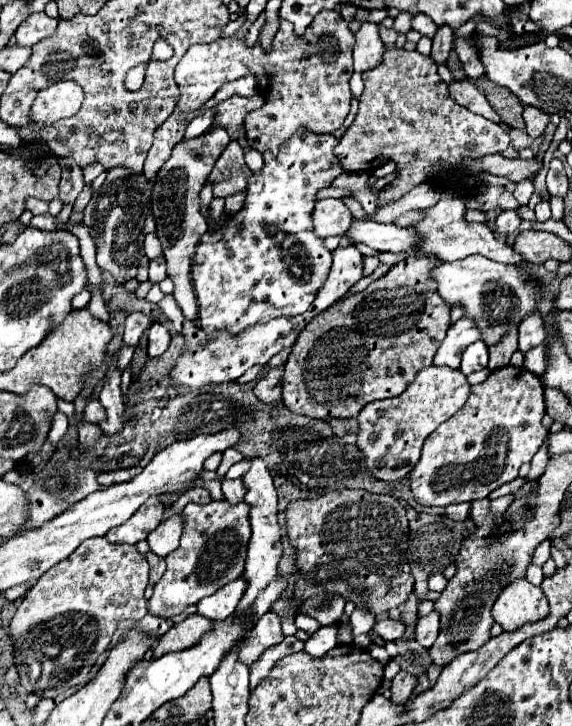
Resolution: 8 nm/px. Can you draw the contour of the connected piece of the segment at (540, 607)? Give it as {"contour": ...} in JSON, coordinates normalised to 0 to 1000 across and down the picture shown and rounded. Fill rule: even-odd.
{"contour":[[[921,798],[893,803],[862,833],[862,850],[879,869],[900,869],[921,858],[956,850],[960,833],[946,809],[928,806]]]}

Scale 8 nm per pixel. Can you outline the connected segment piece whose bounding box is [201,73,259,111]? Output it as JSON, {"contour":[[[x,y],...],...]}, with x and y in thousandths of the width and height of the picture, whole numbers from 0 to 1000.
{"contour":[[[435,101],[435,103],[428,103],[428,106],[421,106],[421,109],[407,112],[407,114],[397,114],[390,123],[383,123],[383,125],[369,134],[369,139],[365,139],[362,145],[355,145],[351,153],[369,150],[369,147],[376,147],[383,139],[393,139],[393,136],[400,136],[400,134],[407,134],[407,131],[421,131],[421,134],[453,131],[453,117],[449,117],[446,101]]]}

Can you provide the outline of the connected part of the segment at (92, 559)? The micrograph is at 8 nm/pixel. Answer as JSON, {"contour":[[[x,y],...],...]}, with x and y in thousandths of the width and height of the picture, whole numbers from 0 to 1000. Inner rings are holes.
{"contour":[[[159,740],[145,745],[117,770],[89,781],[47,814],[19,855],[19,877],[26,883],[26,916],[37,930],[37,944],[68,960],[100,960],[117,949],[142,944],[170,910],[191,891],[205,858],[215,853],[247,853],[257,844],[250,814],[260,803],[260,778],[253,764],[236,751],[191,748],[184,740]]]}

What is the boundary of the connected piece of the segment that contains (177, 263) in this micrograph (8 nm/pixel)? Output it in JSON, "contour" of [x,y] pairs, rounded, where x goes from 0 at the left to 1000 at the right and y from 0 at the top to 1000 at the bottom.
{"contour":[[[390,172],[365,175],[355,186],[337,191],[320,191],[306,200],[299,208],[299,216],[288,222],[288,227],[278,233],[267,255],[267,274],[264,274],[264,291],[274,310],[274,326],[285,340],[285,354],[292,360],[292,382],[306,390],[302,409],[320,428],[323,439],[341,442],[344,439],[344,415],[334,393],[334,357],[341,351],[344,332],[355,321],[362,321],[362,304],[348,293],[348,260],[355,260],[376,222],[386,216],[390,205],[400,200],[404,189],[397,189],[397,180]]]}

